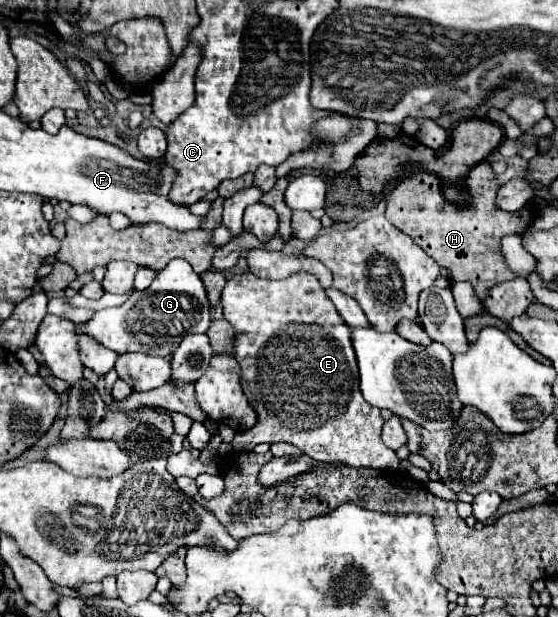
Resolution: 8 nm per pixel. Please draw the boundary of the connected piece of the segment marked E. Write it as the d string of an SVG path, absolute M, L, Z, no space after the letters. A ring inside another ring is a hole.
M251 272L235 274L221 292L221 306L225 320L235 328L233 356L241 364L241 382L253 394L251 404L259 418L251 430L233 438L235 450L253 450L261 442L289 442L317 462L341 462L345 466L373 466L381 470L399 468L399 458L381 440L383 418L379 408L361 396L349 326L339 320L333 302L311 274L297 272L285 280L265 280Z

